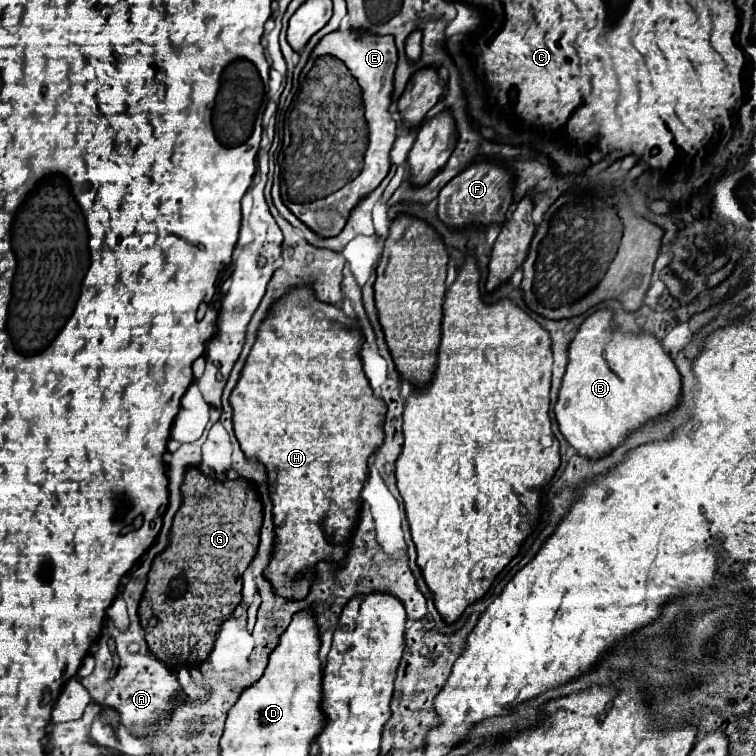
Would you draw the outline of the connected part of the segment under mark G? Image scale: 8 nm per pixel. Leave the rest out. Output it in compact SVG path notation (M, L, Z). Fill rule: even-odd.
M187 467L181 495L183 501L173 517L169 547L153 559L147 587L139 605L149 649L171 667L175 667L177 661L201 663L213 649L215 633L241 601L241 575L257 551L259 529L263 523L263 505L255 485L239 475L217 481L213 475L205 475L199 467Z

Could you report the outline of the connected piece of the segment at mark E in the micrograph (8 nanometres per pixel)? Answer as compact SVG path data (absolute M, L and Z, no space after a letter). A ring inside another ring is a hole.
M337 29L329 35L325 35L313 49L315 57L321 55L333 55L337 59L341 59L349 69L351 75L359 81L361 89L363 89L363 105L365 105L365 119L367 119L367 127L369 127L369 147L365 151L365 167L363 171L349 181L343 189L323 197L323 199L315 199L311 203L293 203L289 201L289 209L303 221L307 223L315 233L329 237L335 235L343 229L343 223L347 221L347 211L351 211L351 207L355 207L355 203L367 195L367 191L373 191L383 177L387 175L389 167L391 167L391 147L393 141L397 137L397 123L393 121L391 113L389 113L389 105L391 105L391 97L393 97L393 73L397 67L397 47L391 35L381 37L381 35L373 35L369 31L361 31L361 29ZM315 209L329 209L331 211L331 219L333 219L333 227L325 229L317 223L315 219Z

